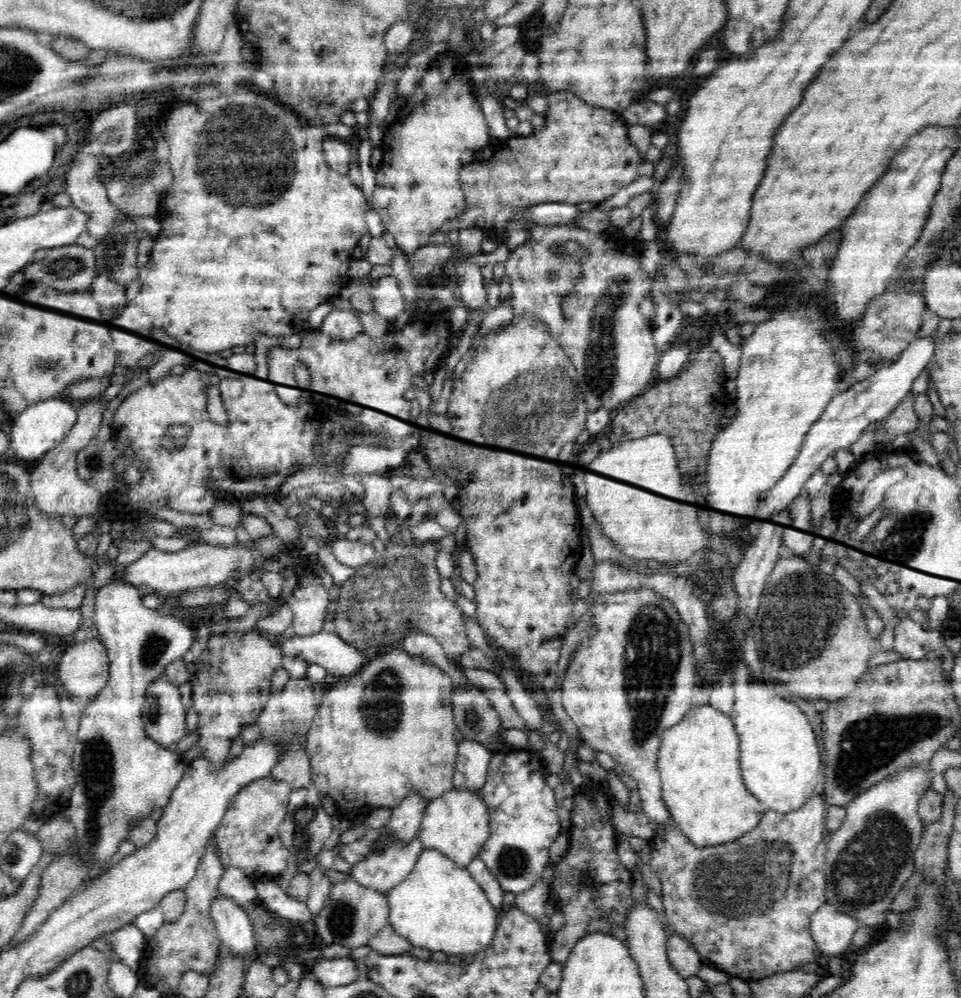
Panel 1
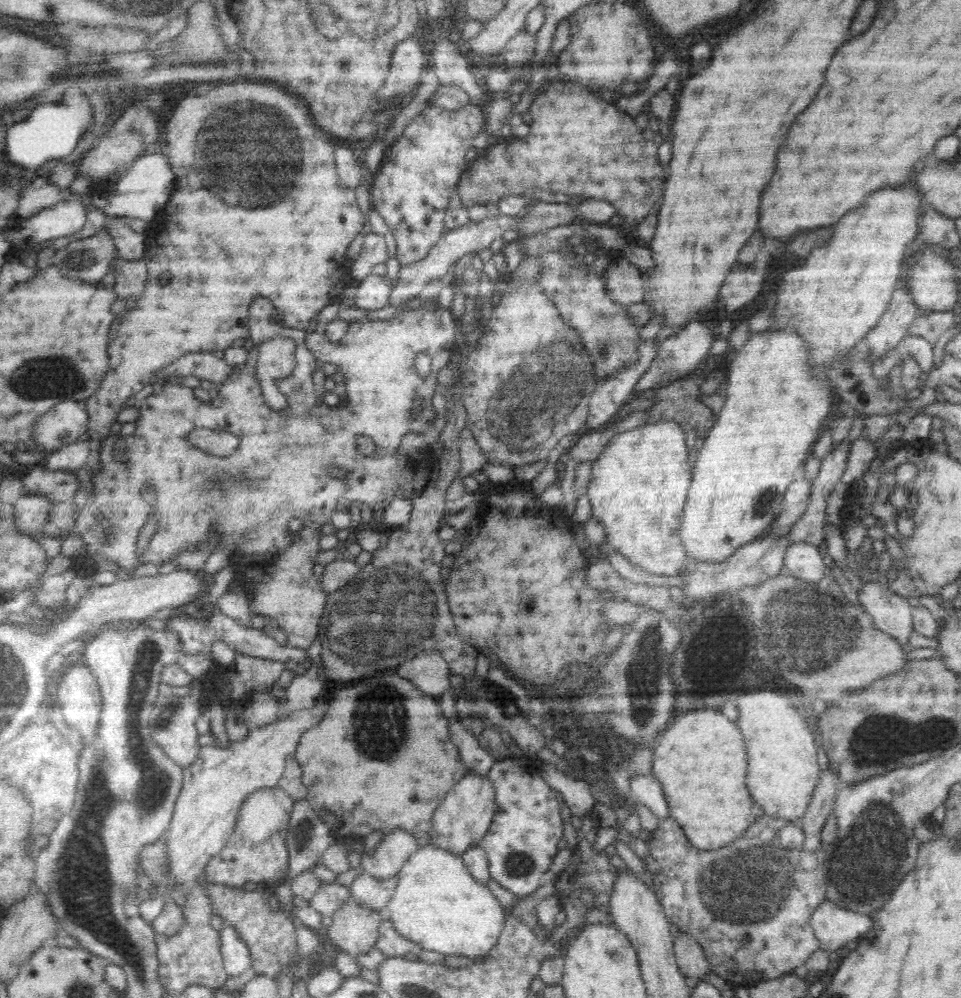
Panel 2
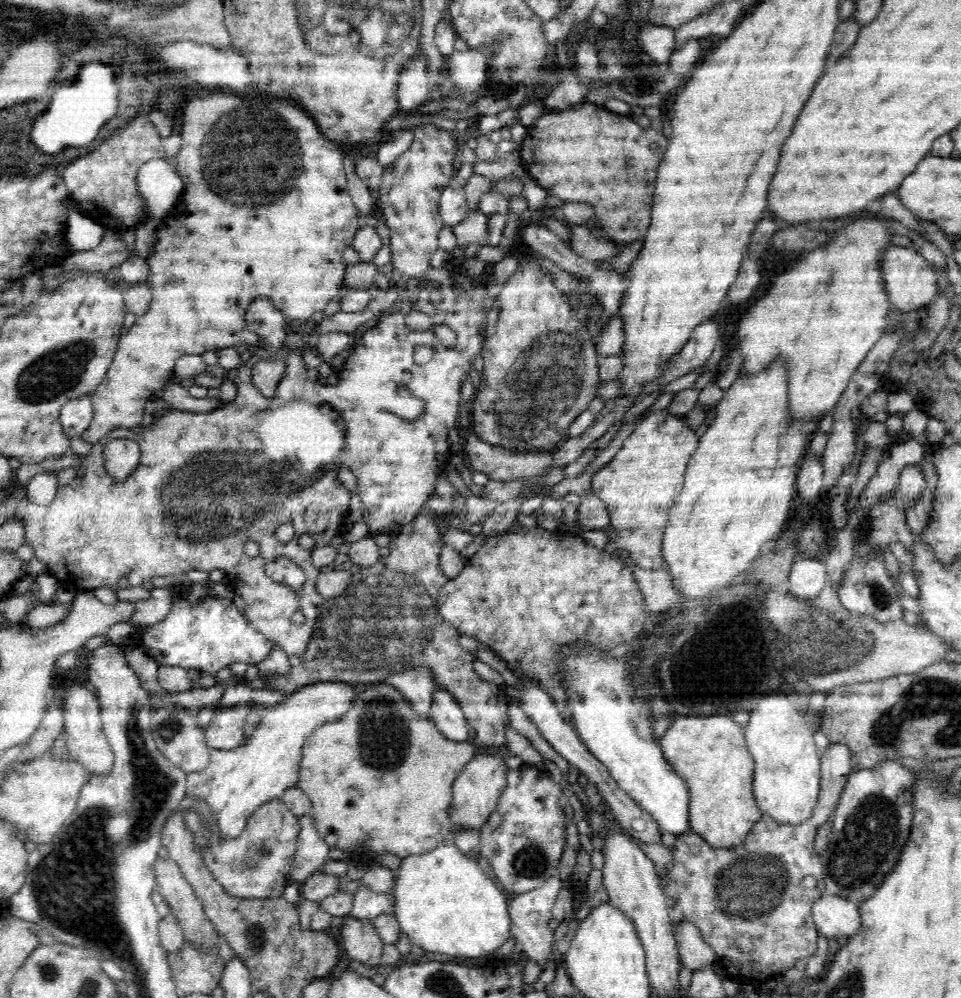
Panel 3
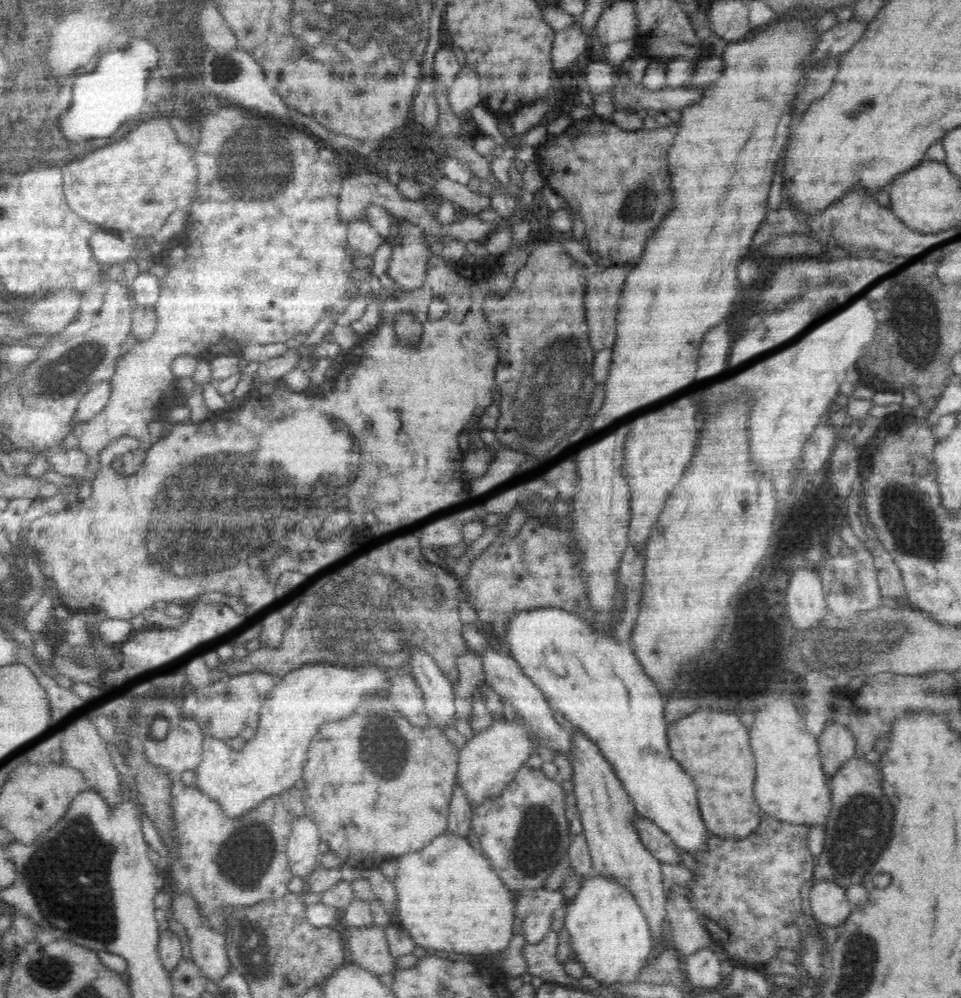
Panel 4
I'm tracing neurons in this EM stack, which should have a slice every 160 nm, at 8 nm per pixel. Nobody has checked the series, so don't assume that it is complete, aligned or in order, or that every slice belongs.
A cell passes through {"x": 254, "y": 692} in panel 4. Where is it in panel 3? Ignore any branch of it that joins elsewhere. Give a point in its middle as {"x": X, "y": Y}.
{"x": 226, "y": 731}

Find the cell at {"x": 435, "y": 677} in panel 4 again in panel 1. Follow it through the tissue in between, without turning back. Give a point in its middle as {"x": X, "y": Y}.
{"x": 473, "y": 761}

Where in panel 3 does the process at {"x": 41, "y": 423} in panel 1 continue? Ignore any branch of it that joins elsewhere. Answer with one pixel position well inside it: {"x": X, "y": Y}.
{"x": 77, "y": 415}

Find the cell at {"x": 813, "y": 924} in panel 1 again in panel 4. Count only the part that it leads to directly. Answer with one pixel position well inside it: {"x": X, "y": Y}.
{"x": 829, "y": 902}

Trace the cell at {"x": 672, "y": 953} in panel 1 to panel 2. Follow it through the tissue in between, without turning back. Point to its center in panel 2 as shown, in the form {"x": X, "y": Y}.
{"x": 691, "y": 958}

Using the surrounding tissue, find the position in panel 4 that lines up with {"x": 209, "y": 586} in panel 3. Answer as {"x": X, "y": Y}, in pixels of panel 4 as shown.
{"x": 217, "y": 602}

